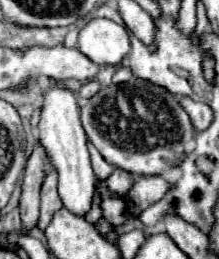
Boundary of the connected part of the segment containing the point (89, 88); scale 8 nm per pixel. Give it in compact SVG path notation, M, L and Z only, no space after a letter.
M91 79L91 81L87 81L85 85L81 85L79 97L81 97L81 99L91 99L99 89L101 89L101 83L99 83L97 79Z

